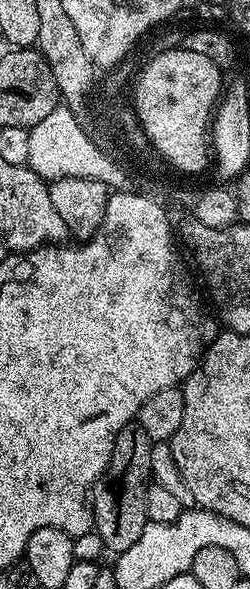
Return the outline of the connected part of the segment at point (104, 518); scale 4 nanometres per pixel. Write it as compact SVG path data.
M138 423L127 424L118 430L112 447L112 457L108 463L106 478L96 481L90 492L90 507L94 521L94 531L102 538L109 553L119 554L130 550L142 530L150 523L146 514L146 494L152 480L150 454L153 441L146 438L146 430Z

